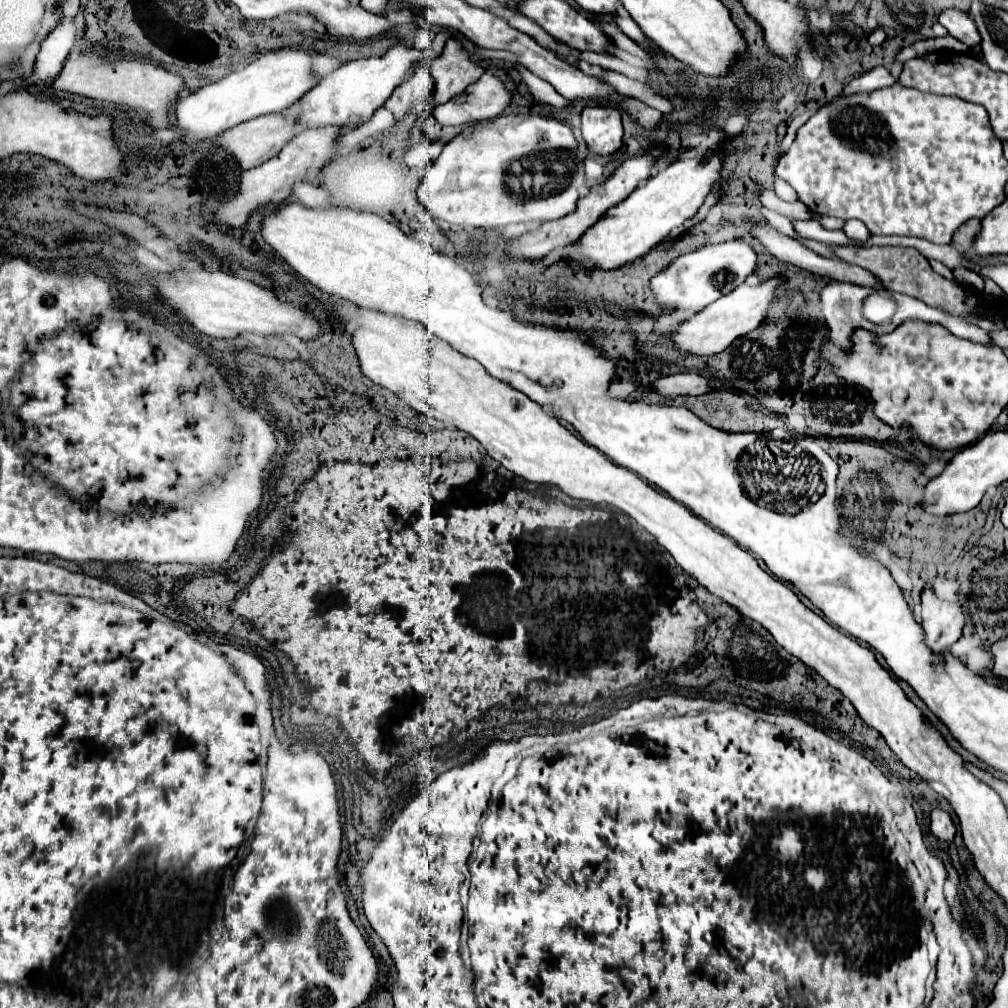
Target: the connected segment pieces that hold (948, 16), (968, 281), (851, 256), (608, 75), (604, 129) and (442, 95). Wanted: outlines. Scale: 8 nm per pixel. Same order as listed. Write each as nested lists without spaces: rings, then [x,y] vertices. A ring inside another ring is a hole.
[[[948,8],[940,12],[938,22],[948,30],[950,36],[964,42],[966,46],[976,46],[980,42],[980,34],[968,12],[962,12],[958,8]]]
[[[956,268],[953,270],[953,274],[955,278],[962,284],[967,285],[969,287],[973,287],[973,289],[977,289],[975,291],[982,292],[984,289],[984,281],[982,278],[965,268]]]
[[[830,246],[832,254],[836,258],[854,262],[866,270],[870,270],[872,274],[876,274],[878,278],[882,278],[882,284],[890,290],[902,292],[902,294],[910,294],[922,302],[926,302],[928,306],[942,306],[954,314],[970,314],[970,312],[982,312],[982,302],[978,296],[974,296],[972,292],[968,292],[964,286],[960,286],[958,282],[946,280],[944,276],[936,274],[930,266],[930,262],[916,250],[916,248],[904,248],[904,246]]]
[[[579,60],[575,67],[588,76],[604,79],[605,82],[618,90],[622,95],[634,97],[657,109],[662,114],[666,114],[673,109],[672,104],[667,99],[657,94],[646,84],[629,79],[617,72],[603,69],[600,66],[591,65],[584,60]]]
[[[588,106],[582,110],[582,136],[588,150],[610,156],[622,148],[622,112],[614,106]]]
[[[454,40],[446,42],[444,52],[430,62],[430,66],[436,66],[436,90],[432,92],[432,104],[444,104],[462,94],[486,72],[486,68],[480,68]]]

